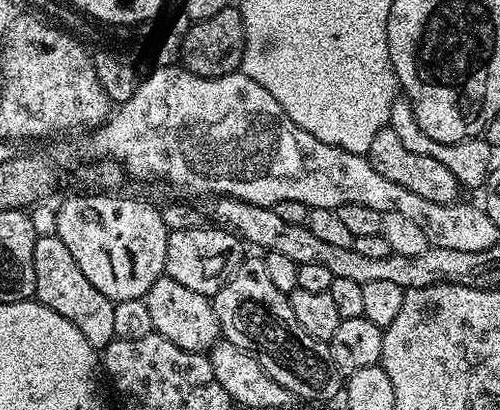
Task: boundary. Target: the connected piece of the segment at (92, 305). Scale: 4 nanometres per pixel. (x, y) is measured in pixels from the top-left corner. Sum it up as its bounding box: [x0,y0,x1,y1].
[32,234,116,350]

